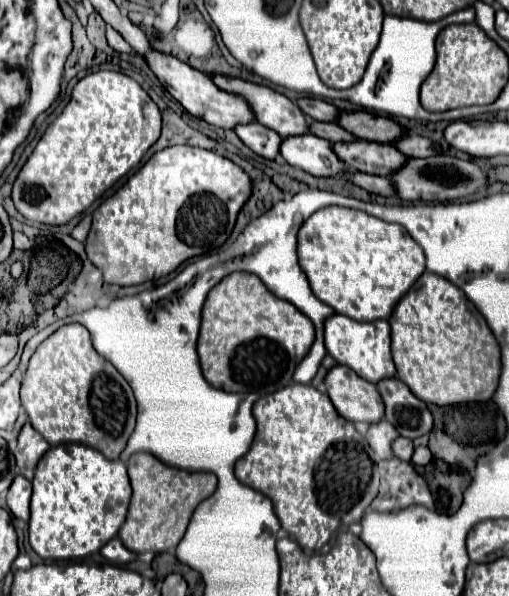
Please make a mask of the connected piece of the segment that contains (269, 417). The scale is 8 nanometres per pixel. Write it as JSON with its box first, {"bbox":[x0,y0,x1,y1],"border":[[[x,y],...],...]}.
{"bbox":[235,384,379,550],"border":[[[293,384],[259,398],[253,406],[253,416],[257,420],[257,436],[251,450],[235,464],[235,476],[271,498],[283,530],[295,536],[301,548],[323,550],[335,530],[343,526],[343,516],[353,514],[353,520],[359,522],[377,496],[379,478],[365,438],[349,420],[339,416],[327,394],[309,384]]]}

